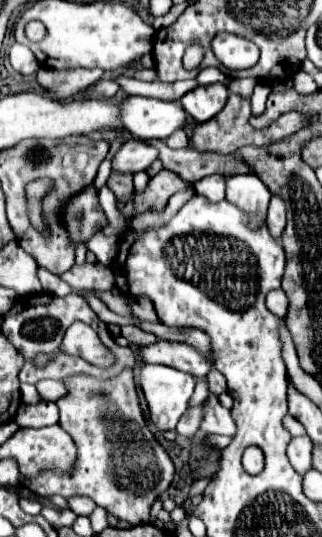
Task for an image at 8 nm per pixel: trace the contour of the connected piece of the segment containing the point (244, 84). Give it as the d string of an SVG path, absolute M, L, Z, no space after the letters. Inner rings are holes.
M236 77L236 79L232 79L232 81L230 81L228 89L230 89L232 93L238 93L238 95L242 95L242 97L246 97L246 99L248 99L256 83L258 83L258 79L256 79L256 77Z

